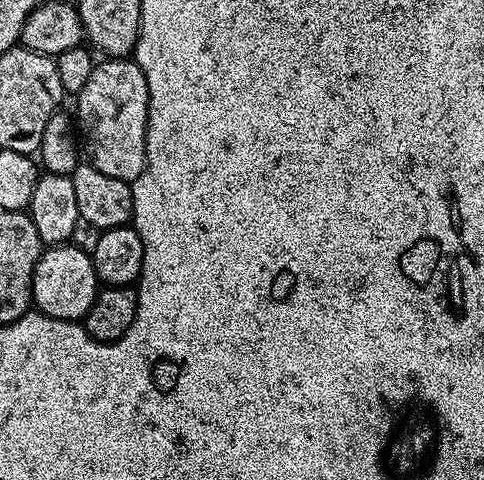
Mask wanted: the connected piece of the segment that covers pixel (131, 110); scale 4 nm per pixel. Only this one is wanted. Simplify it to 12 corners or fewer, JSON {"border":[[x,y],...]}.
{"border":[[108,57],[75,94],[87,160],[134,182],[146,163],[146,75]]}

